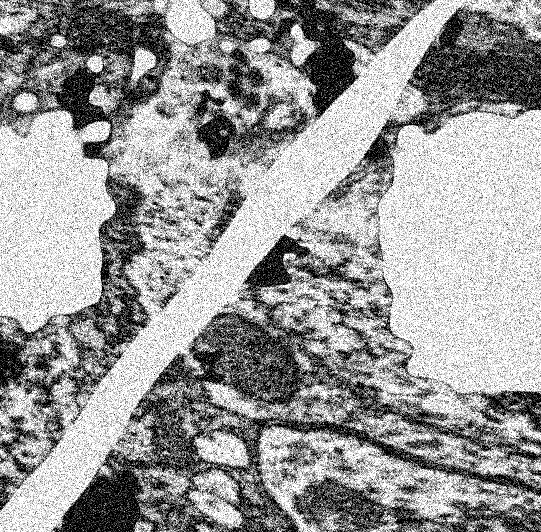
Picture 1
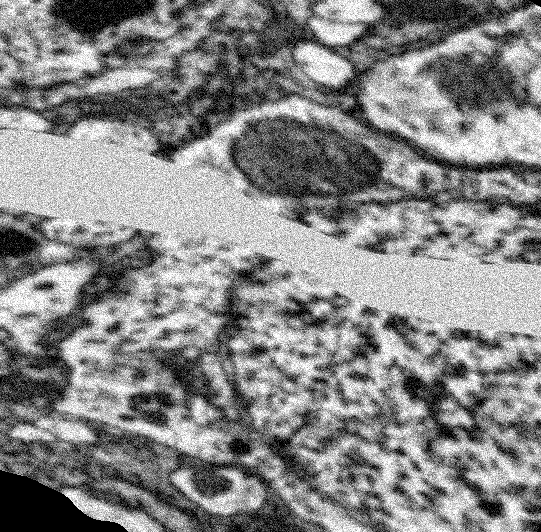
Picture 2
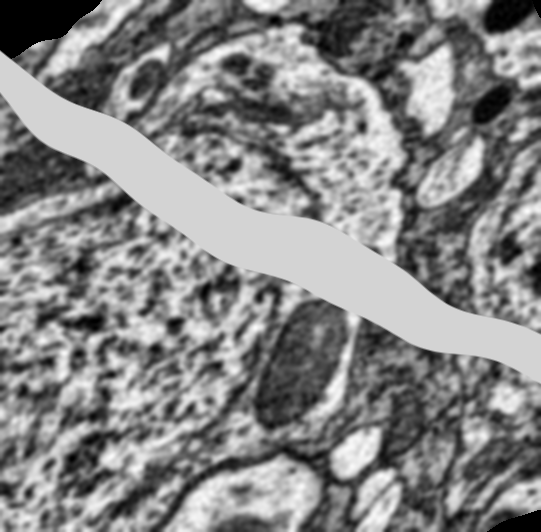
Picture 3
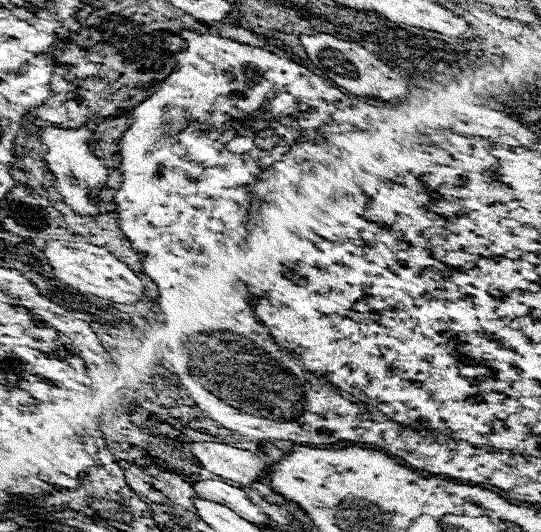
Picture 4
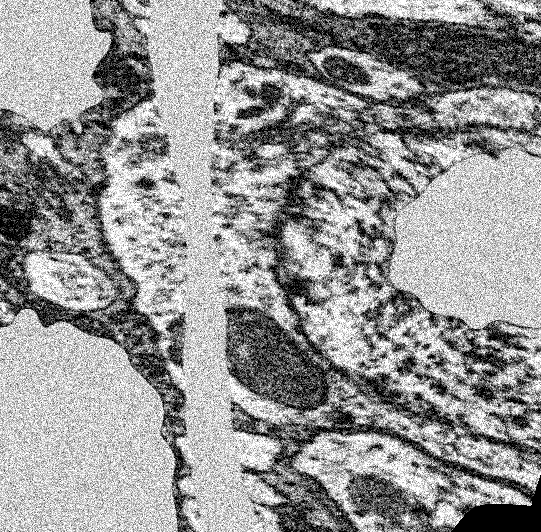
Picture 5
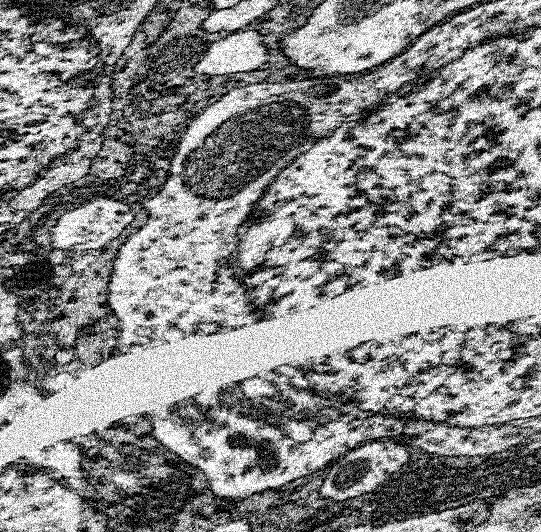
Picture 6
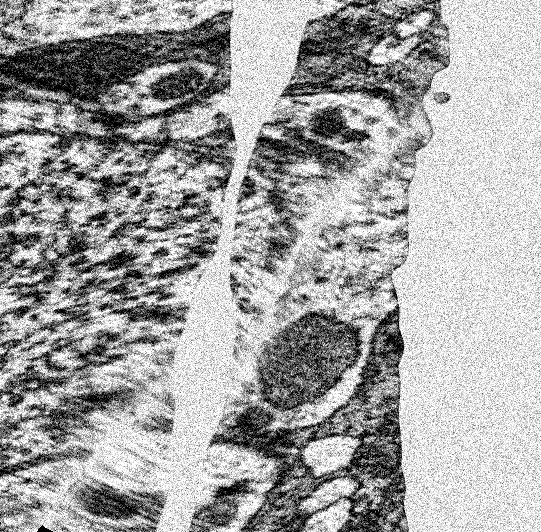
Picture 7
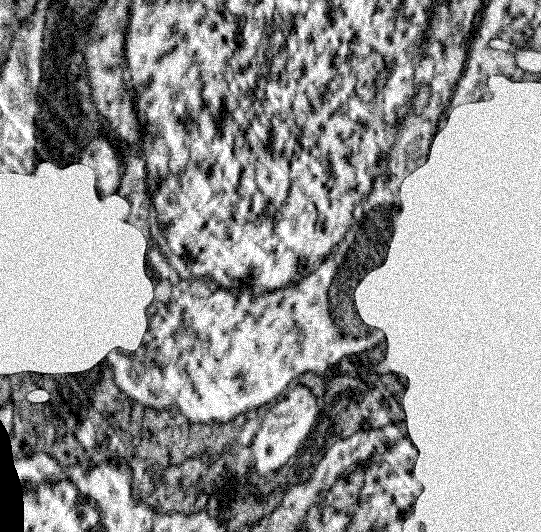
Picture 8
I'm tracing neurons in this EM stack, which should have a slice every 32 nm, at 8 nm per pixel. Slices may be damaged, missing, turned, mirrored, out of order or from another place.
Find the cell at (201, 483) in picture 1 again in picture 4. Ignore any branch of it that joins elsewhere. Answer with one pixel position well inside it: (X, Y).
(218, 492)

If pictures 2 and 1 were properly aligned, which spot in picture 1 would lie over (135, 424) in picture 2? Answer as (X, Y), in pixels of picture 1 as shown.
(249, 57)

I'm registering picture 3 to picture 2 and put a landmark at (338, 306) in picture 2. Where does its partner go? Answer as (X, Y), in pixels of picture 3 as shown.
(208, 317)

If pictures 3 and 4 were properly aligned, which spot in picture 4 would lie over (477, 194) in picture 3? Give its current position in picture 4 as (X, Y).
(68, 298)

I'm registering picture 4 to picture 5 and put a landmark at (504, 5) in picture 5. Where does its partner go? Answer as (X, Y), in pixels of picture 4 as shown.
(492, 25)

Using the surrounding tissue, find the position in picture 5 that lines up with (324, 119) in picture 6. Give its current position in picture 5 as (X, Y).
(342, 390)

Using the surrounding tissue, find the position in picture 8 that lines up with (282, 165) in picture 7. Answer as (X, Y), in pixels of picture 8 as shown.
(161, 280)

